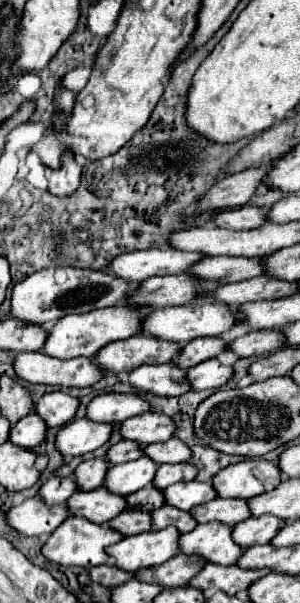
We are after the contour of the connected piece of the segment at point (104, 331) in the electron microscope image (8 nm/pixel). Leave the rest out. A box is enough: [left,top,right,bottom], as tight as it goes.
[41,305,143,359]

